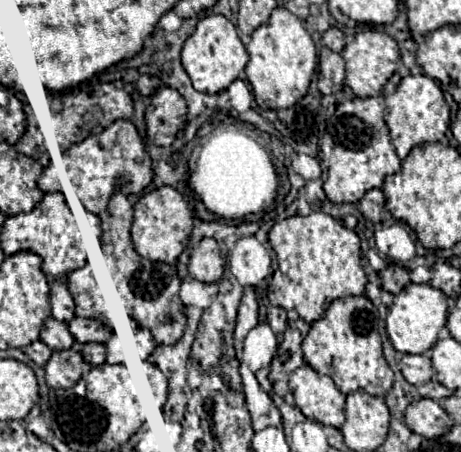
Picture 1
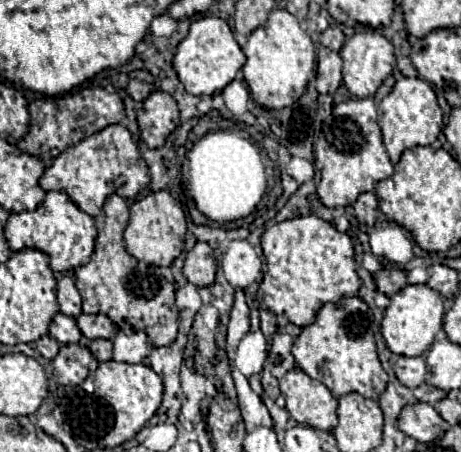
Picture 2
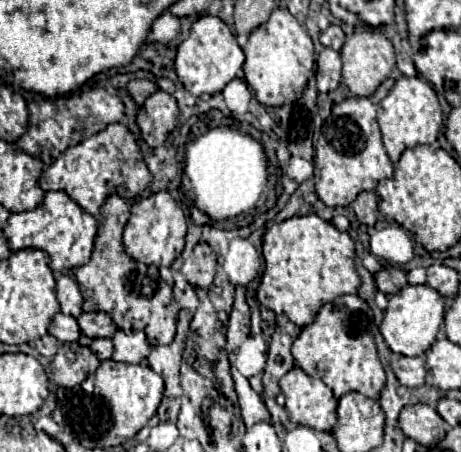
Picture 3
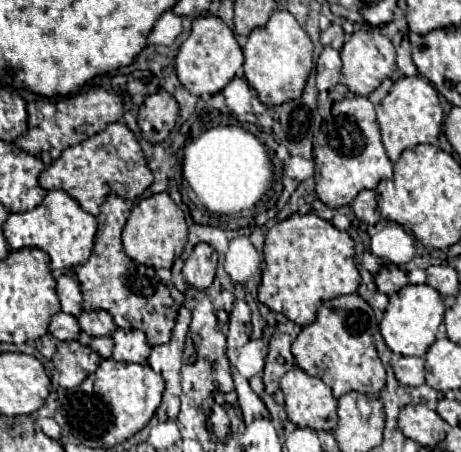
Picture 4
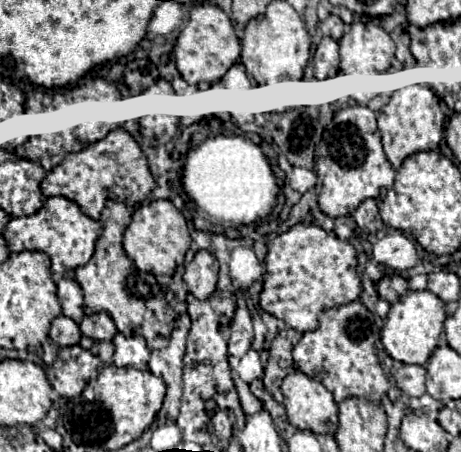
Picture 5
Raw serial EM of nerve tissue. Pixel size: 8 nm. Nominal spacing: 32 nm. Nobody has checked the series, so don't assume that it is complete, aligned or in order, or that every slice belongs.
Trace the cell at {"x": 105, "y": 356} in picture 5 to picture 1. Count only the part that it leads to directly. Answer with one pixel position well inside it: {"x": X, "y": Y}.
{"x": 96, "y": 354}

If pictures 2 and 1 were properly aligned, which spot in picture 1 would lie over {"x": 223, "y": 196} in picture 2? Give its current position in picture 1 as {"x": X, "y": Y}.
{"x": 230, "y": 192}

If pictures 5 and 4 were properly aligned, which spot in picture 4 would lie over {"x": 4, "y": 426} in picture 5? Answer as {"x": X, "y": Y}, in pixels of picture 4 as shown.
{"x": 2, "y": 416}

